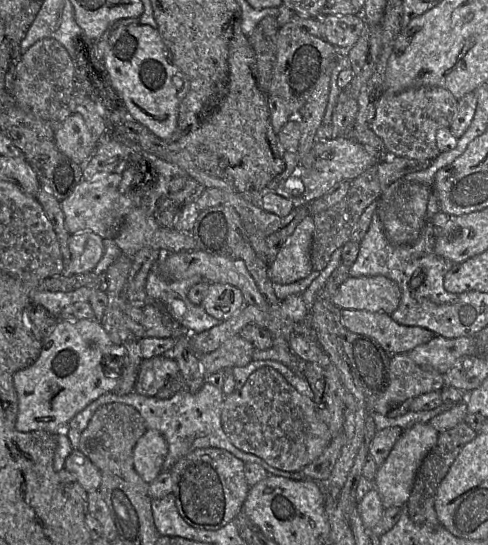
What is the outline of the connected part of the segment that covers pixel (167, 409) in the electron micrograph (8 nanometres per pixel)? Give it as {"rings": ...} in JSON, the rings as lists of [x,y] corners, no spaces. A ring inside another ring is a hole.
{"rings":[[[207,381],[198,392],[192,393],[188,390],[186,392],[178,392],[170,399],[160,399],[156,396],[144,396],[137,392],[132,392],[127,395],[107,393],[85,407],[69,422],[68,425],[70,428],[77,429],[81,433],[87,428],[93,414],[99,407],[109,403],[130,405],[140,412],[145,419],[148,429],[159,431],[167,441],[168,452],[162,466],[162,472],[170,471],[176,462],[194,450],[220,448],[230,452],[244,463],[256,463],[261,465],[268,474],[293,478],[293,480],[313,480],[304,478],[300,472],[286,472],[276,469],[268,465],[263,459],[238,449],[229,440],[222,427],[221,413],[225,397],[222,388],[210,384]]]}

